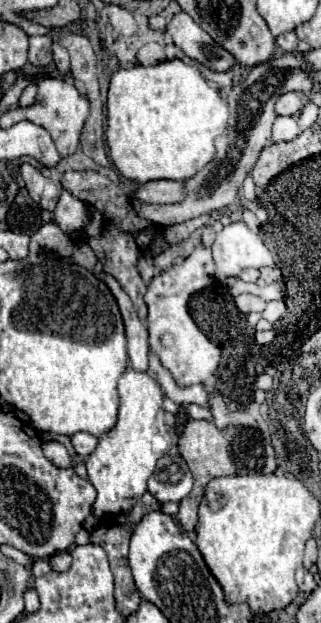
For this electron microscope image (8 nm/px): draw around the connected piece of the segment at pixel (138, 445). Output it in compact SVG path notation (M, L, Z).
M128 366L118 382L118 394L118 422L112 430L100 436L96 450L86 460L88 480L98 492L94 502L94 512L98 518L132 510L132 506L146 492L146 482L152 476L158 458L168 454L172 446L172 438L164 422L164 390L150 370L138 372Z

